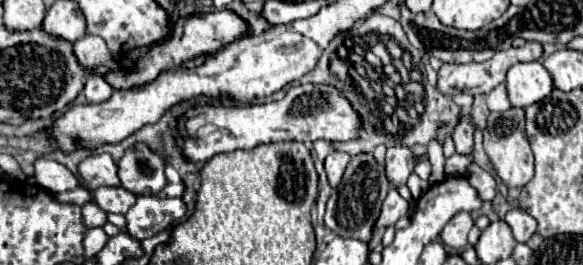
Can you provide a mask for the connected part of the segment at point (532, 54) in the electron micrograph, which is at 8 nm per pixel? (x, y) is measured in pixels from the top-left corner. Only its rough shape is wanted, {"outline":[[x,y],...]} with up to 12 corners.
{"outline":[[537,42],[497,52],[487,62],[443,64],[437,90],[489,94],[517,62],[543,56]]}

